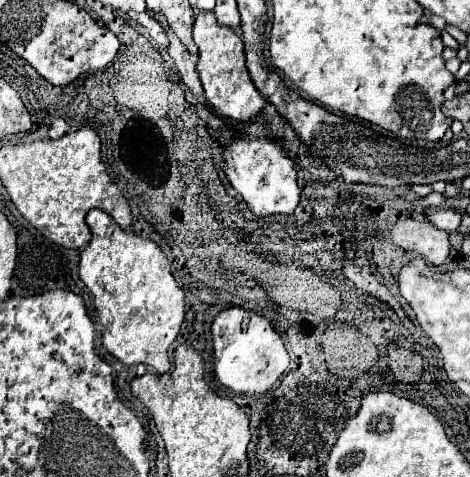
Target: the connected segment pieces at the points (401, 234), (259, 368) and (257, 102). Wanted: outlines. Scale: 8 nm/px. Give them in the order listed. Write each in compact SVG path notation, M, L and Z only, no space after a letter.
M401 220L391 230L391 240L409 252L419 252L433 266L443 266L451 254L449 234L421 220Z
M241 308L223 310L213 320L211 334L213 334L215 376L223 386L227 386L233 392L263 394L273 388L273 384L289 366L289 354L283 346L281 336L263 316L249 314Z
M197 12L193 26L193 40L199 46L197 72L205 90L207 104L225 118L239 122L253 120L265 108L267 100L261 94L257 96L257 88L249 78L249 72L245 68L241 38L231 28L219 26L213 12Z

